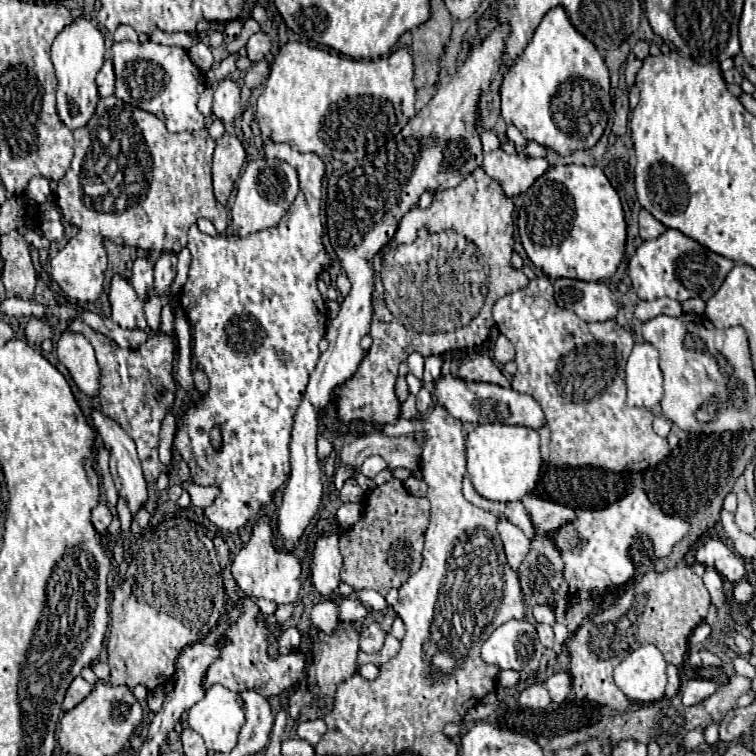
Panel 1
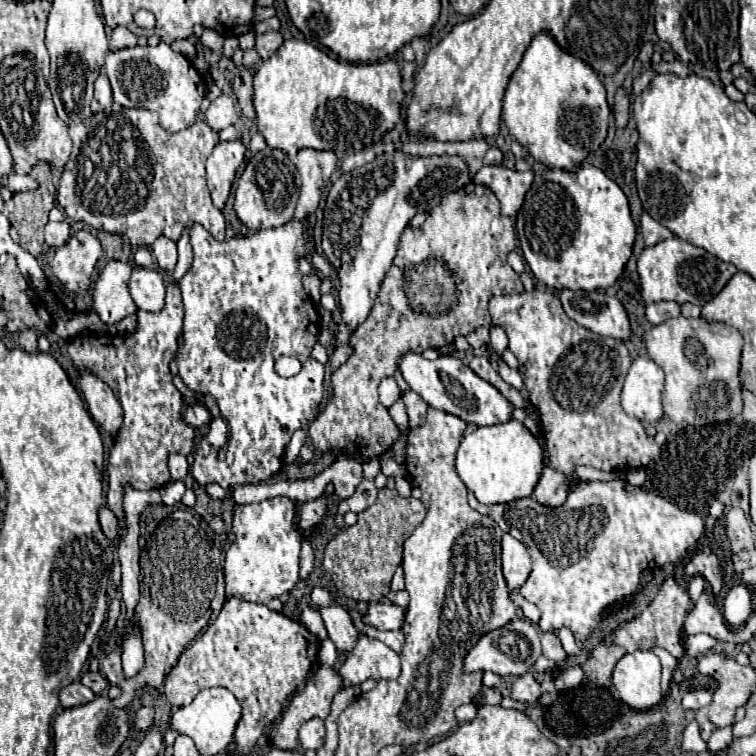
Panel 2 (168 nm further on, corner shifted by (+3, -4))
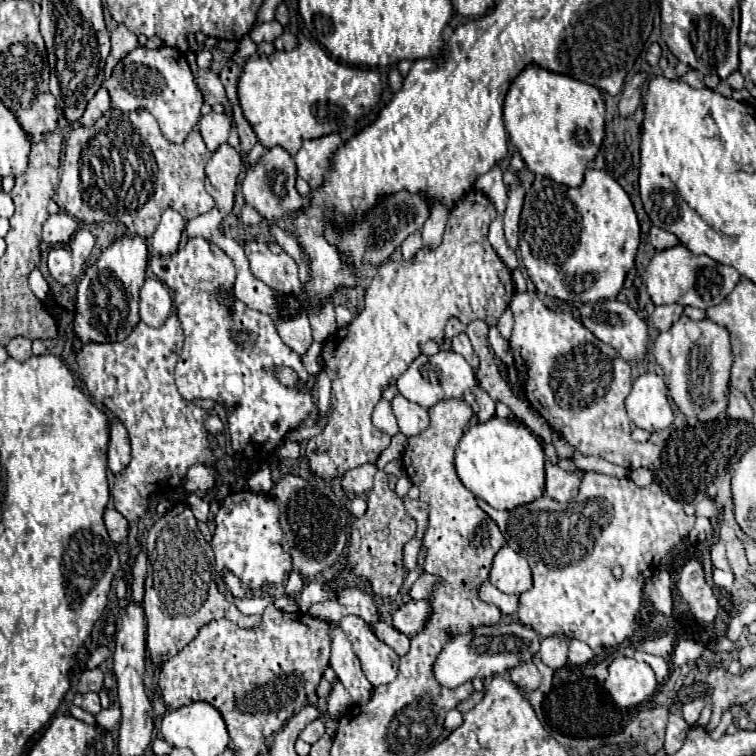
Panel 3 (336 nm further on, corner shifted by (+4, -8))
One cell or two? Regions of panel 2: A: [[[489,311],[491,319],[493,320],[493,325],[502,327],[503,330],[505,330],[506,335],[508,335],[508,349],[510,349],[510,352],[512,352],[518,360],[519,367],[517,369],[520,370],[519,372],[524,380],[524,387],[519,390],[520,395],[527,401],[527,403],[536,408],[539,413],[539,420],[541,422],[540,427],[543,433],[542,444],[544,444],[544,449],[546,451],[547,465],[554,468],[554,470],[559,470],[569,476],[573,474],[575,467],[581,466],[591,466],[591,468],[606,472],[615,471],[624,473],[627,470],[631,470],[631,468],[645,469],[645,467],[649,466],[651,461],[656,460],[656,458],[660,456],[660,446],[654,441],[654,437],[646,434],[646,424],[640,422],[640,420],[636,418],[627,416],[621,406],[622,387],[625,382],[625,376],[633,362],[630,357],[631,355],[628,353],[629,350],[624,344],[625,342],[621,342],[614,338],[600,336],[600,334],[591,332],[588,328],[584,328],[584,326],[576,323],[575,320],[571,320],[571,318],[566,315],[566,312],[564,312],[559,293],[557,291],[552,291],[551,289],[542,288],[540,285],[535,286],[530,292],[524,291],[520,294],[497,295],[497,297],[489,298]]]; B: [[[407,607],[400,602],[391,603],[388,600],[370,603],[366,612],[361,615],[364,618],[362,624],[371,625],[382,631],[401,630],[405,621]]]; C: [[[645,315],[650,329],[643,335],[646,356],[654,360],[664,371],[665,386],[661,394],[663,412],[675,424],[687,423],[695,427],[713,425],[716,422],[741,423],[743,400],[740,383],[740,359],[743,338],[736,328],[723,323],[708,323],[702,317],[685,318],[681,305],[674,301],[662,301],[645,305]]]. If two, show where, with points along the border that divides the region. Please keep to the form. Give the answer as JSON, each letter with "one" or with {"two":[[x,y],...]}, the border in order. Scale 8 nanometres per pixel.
{"A":"one","B":"one","C":{"two":[[680,315],[665,320],[650,325]]}}

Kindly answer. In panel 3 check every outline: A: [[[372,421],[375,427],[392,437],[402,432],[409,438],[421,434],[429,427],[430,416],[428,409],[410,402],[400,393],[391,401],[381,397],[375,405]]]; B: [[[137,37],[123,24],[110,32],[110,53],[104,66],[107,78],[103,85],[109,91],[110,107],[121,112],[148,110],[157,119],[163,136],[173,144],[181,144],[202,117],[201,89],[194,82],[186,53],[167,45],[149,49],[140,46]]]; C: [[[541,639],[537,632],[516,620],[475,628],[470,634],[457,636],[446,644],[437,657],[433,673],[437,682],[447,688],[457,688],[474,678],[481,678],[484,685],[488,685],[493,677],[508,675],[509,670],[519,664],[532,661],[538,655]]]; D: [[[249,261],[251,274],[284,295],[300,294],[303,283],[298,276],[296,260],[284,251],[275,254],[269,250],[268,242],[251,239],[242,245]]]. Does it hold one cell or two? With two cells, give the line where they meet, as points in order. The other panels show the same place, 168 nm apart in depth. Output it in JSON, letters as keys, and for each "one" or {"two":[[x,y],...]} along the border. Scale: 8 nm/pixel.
{"A":{"two":[[390,401],[392,414],[400,431]]},"B":{"two":[[139,45],[129,51],[112,68],[107,78]]},"C":"one","D":"one"}

